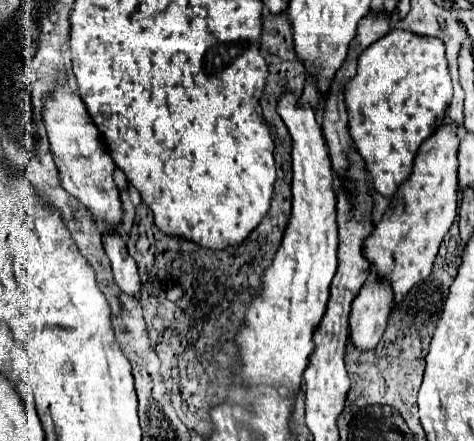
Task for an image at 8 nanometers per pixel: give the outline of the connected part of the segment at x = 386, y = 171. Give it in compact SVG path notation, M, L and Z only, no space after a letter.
M390 30L384 38L368 46L358 58L358 74L346 86L348 100L348 126L356 150L366 162L366 170L374 178L374 188L392 198L396 188L410 176L412 162L418 146L434 134L434 130L444 122L446 108L452 100L452 80L446 64L444 44L438 38L418 36L406 30Z

